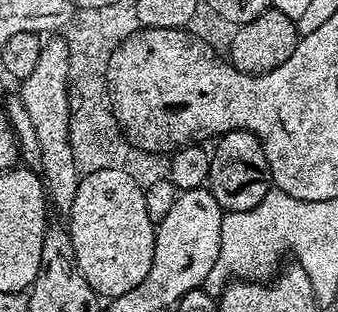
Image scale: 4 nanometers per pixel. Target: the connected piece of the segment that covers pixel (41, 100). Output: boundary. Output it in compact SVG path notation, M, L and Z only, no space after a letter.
M58 38L49 39L45 43L42 55L38 58L37 69L21 81L18 95L24 102L39 143L41 160L39 172L44 181L45 193L51 207L55 211L57 209L60 215L66 216L73 208L81 174L74 165L72 146L69 142L72 109L72 50L65 39L54 39Z

